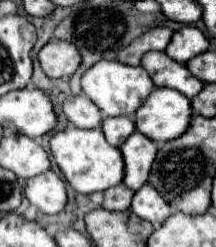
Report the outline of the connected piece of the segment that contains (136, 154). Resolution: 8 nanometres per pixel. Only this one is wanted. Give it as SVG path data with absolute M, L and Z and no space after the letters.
M135 131L121 147L119 147L125 163L125 175L123 185L131 191L137 191L145 185L151 163L157 153L157 143L149 141L145 135Z

